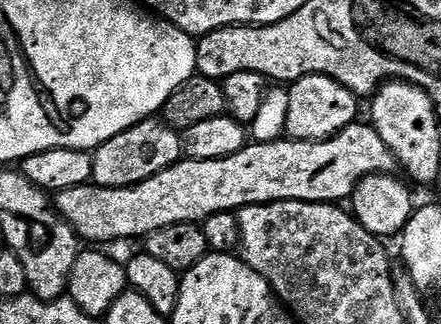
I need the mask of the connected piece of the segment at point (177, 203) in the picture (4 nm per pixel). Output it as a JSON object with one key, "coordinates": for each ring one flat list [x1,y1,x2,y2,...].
{"coordinates":[[355,121,349,123,339,135,335,135,333,139,320,139,317,141,307,141,304,139,291,139,283,137,274,143,264,143,261,145,247,145,239,149,235,155,228,157,220,157,219,159,208,159,205,161,179,161,173,163,166,171,156,173,156,177,152,177,143,183,137,183,135,187,99,187,97,185,87,185,85,187,77,187,76,189,64,189,56,199,56,207,63,219,69,219,72,229,79,237,84,237,87,244,90,245,106,245,102,243,114,243,118,239,118,235,139,235,145,237,150,235,158,227,167,227,168,225,176,225,183,221,201,221,212,217,214,211,233,211,237,212,240,205,249,205,251,203,287,203,288,201,296,201,297,203,333,203,341,204,342,195,349,196,353,188,357,187,358,181,364,177,375,173,390,173,395,170,396,164,394,156,390,154,388,145,384,145,384,141,380,141,380,133,376,133,373,126,366,121]]}

